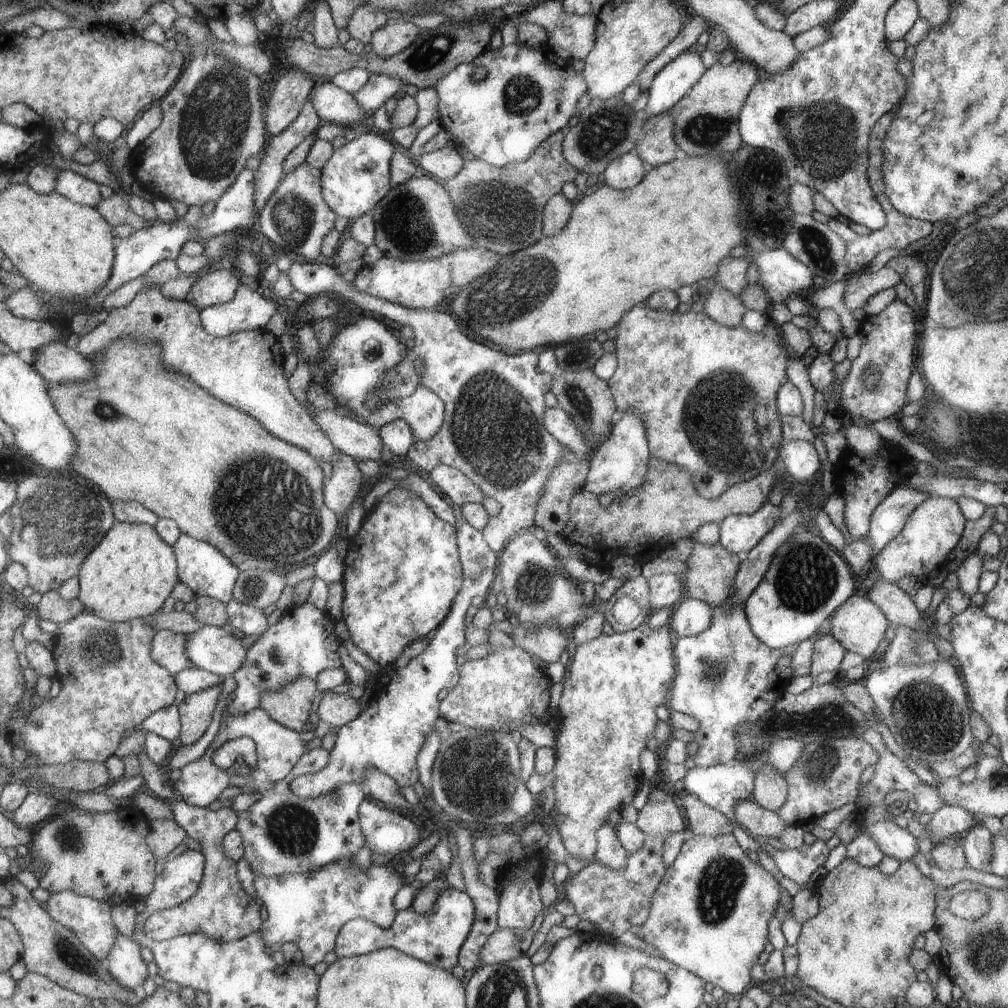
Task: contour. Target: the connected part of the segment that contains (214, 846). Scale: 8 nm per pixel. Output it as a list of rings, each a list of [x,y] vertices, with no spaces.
[[[145,750],[136,757],[139,758],[141,764],[142,782],[148,786],[148,790],[156,798],[168,800],[175,824],[181,825],[188,831],[190,838],[194,838],[202,845],[201,851],[206,864],[199,890],[185,903],[171,909],[162,909],[150,915],[145,922],[144,932],[157,941],[198,933],[223,943],[256,934],[262,928],[260,926],[262,924],[260,908],[256,906],[254,898],[250,898],[250,895],[244,890],[237,875],[235,862],[223,849],[224,838],[237,828],[239,814],[232,807],[222,807],[218,811],[212,811],[208,807],[189,805],[187,801],[179,798],[167,773],[162,772],[162,767],[154,764],[147,757]]]

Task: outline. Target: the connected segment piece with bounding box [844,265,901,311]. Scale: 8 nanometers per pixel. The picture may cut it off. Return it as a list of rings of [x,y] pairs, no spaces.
[[[887,265],[877,272],[864,271],[859,274],[851,274],[849,283],[844,295],[846,306],[853,311],[856,308],[863,308],[870,296],[894,288],[901,282],[901,276]]]

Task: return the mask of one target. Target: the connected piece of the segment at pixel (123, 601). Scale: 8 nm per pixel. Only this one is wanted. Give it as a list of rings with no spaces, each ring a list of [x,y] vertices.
[[[116,521],[106,538],[83,560],[77,576],[77,598],[87,611],[116,623],[154,615],[178,584],[176,559],[172,547],[152,525]]]

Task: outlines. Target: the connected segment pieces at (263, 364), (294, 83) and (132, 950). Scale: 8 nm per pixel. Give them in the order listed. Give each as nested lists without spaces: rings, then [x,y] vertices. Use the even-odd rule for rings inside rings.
[[[166,259],[157,262],[150,270],[145,272],[147,286],[142,288],[128,305],[108,310],[108,318],[98,324],[91,332],[85,334],[76,350],[83,357],[92,360],[117,338],[134,337],[139,341],[148,341],[149,343],[156,341],[161,348],[161,361],[169,369],[192,379],[196,384],[206,389],[208,393],[211,393],[213,397],[255,417],[268,432],[279,437],[280,440],[304,449],[318,460],[334,464],[339,450],[331,443],[327,433],[318,426],[317,422],[310,418],[308,410],[296,398],[292,388],[288,388],[289,382],[286,382],[286,376],[282,374],[284,352],[280,348],[278,338],[274,334],[270,334],[268,330],[259,331],[258,329],[242,331],[225,337],[212,336],[202,325],[199,309],[186,302],[186,300],[177,301],[162,295],[160,285],[172,280],[172,278],[178,278],[180,273],[175,260]]]
[[[288,70],[277,81],[273,92],[265,100],[265,126],[272,133],[278,136],[303,112],[303,108],[309,102],[314,82],[306,71]]]
[[[119,934],[105,961],[108,971],[119,985],[131,991],[150,976],[140,949],[136,940]]]

